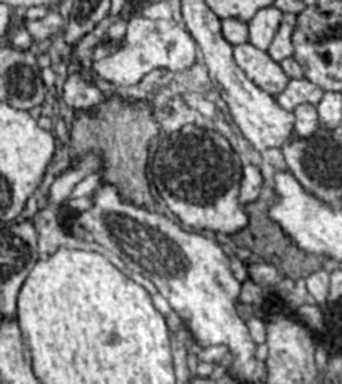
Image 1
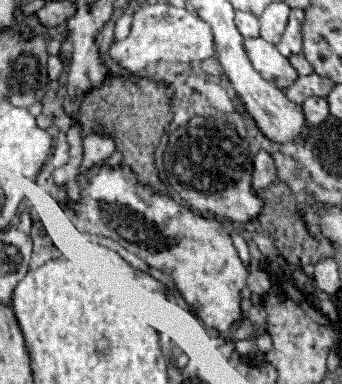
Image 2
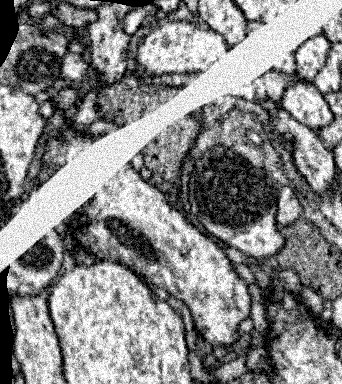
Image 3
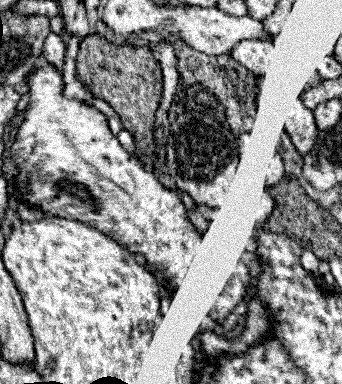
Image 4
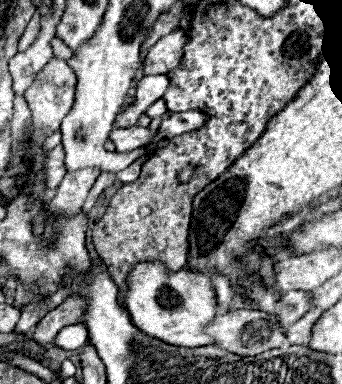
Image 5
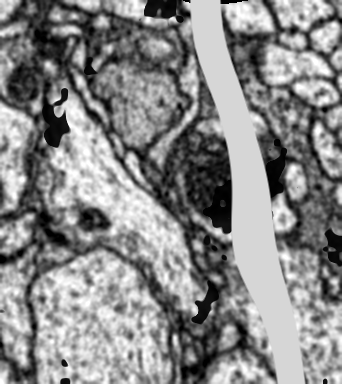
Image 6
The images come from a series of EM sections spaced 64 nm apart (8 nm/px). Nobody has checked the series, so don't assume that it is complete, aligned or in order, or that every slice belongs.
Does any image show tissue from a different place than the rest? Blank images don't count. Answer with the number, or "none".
5

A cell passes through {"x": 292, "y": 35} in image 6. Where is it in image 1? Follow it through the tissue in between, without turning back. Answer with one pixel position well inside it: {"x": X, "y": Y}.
{"x": 235, "y": 32}

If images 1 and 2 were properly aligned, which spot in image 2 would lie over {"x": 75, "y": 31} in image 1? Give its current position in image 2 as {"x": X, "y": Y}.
{"x": 83, "y": 22}

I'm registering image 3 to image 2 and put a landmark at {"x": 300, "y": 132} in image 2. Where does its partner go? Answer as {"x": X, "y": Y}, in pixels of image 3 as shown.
{"x": 325, "y": 175}

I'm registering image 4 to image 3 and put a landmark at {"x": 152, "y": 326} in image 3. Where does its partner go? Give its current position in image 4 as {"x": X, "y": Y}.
{"x": 121, "y": 284}

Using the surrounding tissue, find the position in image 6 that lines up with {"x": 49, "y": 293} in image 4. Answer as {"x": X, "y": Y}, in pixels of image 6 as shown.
{"x": 64, "y": 325}

